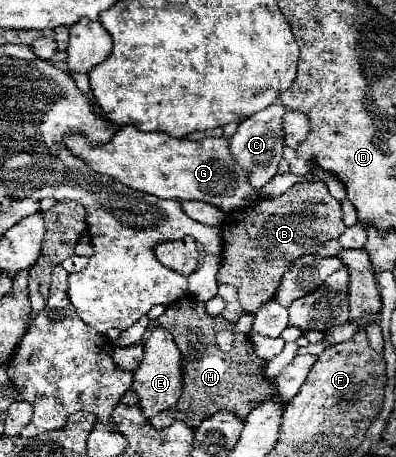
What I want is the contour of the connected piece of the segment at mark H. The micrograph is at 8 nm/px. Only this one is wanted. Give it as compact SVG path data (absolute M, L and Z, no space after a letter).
M186 296L166 306L166 312L156 320L156 324L166 328L172 334L176 346L180 346L180 352L184 354L186 362L186 374L184 392L178 404L174 406L174 410L166 410L160 416L154 416L150 420L154 428L170 426L172 418L182 418L190 428L196 428L202 420L206 420L206 416L212 416L218 410L232 412L244 420L258 404L270 398L274 400L276 384L266 378L266 360L254 354L254 346L244 334L236 334L234 350L220 352L216 348L216 334L224 328L230 328L232 324L226 322L222 316L208 316L204 312L204 302Z

